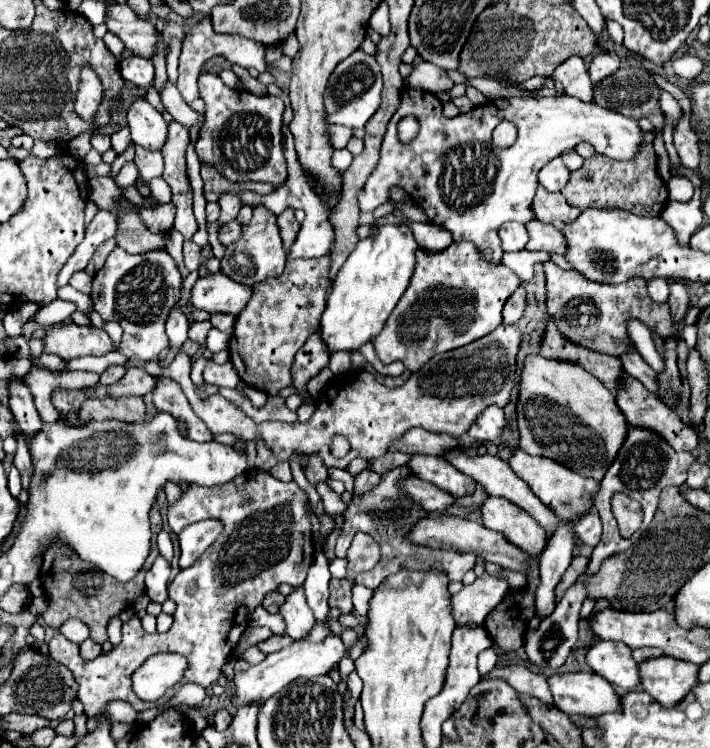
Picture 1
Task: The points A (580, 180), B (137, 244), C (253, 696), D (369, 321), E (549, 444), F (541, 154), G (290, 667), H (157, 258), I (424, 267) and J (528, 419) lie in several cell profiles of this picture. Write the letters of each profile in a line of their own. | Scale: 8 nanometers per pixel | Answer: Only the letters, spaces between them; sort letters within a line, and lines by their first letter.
A
B
C G
D
E J
F
H
I

